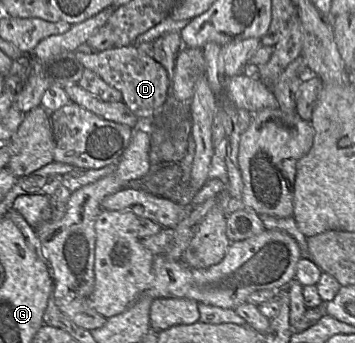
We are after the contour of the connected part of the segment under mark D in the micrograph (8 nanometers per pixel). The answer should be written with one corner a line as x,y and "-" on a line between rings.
135,45
124,47
113,47
100,52
83,53
78,50
74,51
78,61
85,69
91,70
99,75
107,84
116,88
122,93
122,102
130,109
130,111
141,120
151,120
156,117
163,109
169,95
171,82
165,68
149,57
143,51
136,48

